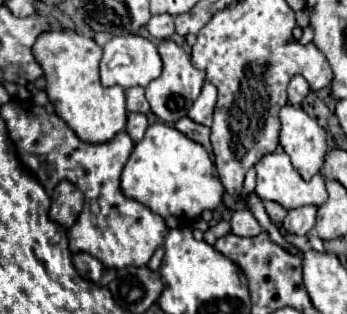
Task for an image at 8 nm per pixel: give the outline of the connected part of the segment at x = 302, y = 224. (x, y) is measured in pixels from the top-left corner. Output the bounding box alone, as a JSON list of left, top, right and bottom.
[283,205,317,235]

